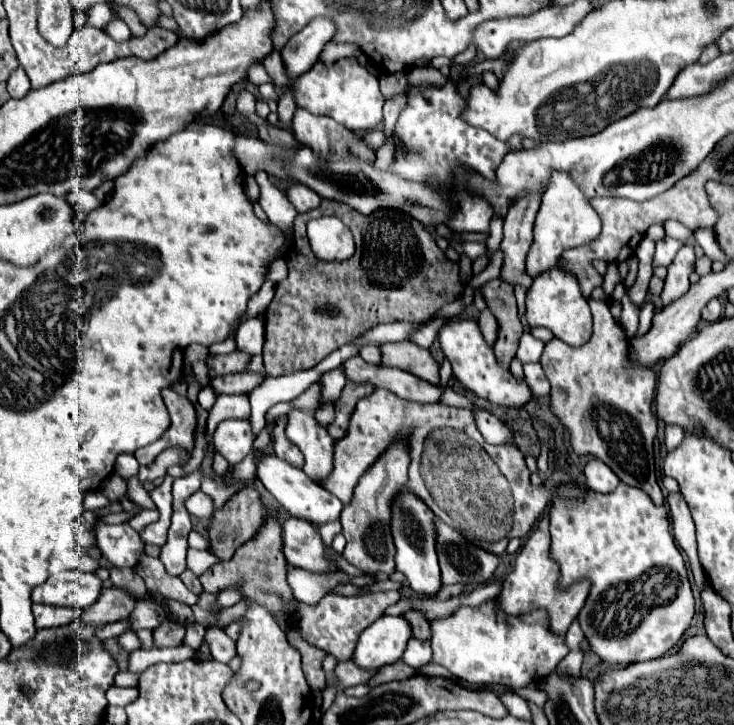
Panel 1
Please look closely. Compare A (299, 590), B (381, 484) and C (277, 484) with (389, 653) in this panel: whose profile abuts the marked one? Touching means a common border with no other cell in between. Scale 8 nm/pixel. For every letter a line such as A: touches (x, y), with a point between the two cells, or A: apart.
A: apart
B: apart
C: apart

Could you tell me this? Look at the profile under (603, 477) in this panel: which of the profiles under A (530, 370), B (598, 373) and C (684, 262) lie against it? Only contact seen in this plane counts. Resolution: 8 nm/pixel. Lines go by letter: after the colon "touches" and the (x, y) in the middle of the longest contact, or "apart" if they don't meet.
A: apart
B: touches (609, 467)
C: apart

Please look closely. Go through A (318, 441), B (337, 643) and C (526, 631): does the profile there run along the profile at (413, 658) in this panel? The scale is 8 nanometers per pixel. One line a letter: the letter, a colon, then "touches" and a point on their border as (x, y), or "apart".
A: apart
B: apart
C: touches (432, 651)

